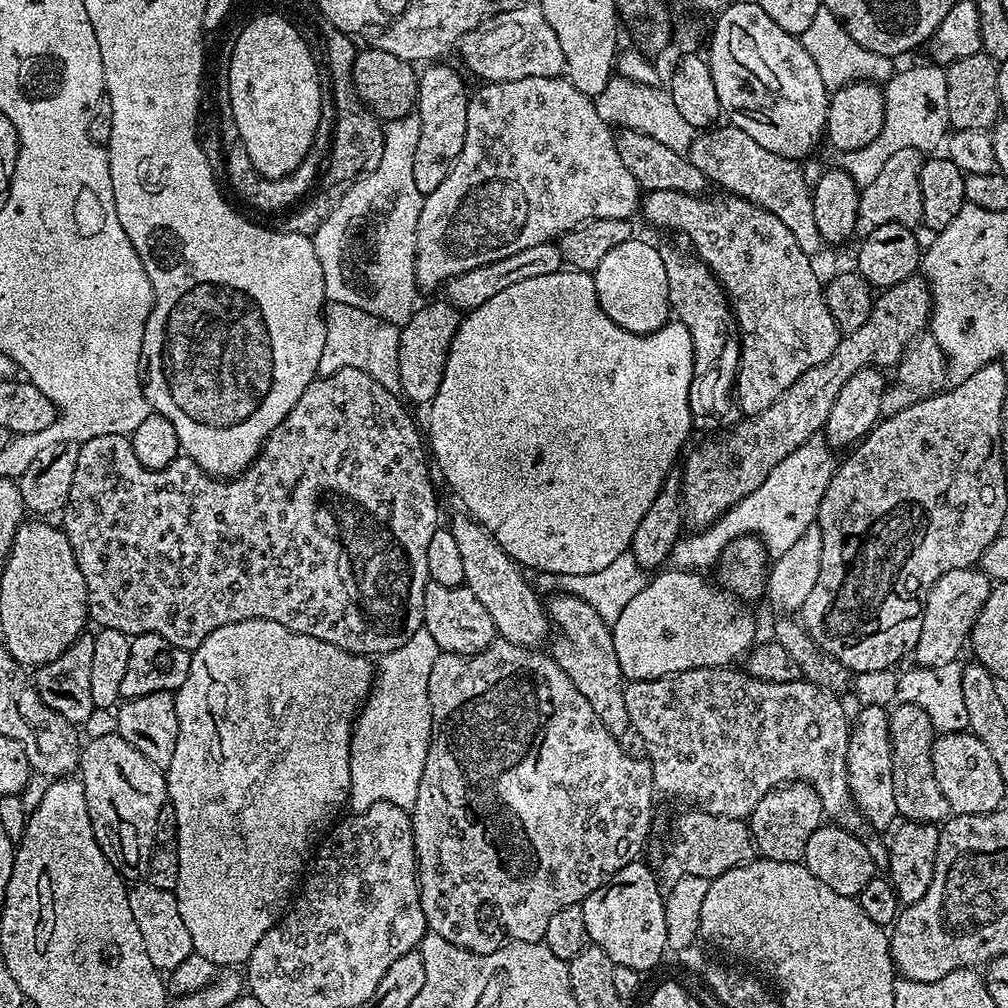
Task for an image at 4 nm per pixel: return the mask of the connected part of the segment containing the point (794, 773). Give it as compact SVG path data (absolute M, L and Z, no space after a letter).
M725 666L723 668L691 668L690 670L686 670L685 672L669 672L667 676L659 676L658 678L654 678L653 680L634 680L631 681L625 687L624 697L626 698L626 710L630 714L630 718L632 719L632 728L634 732L637 732L640 735L640 740L644 743L644 748L648 753L646 753L646 759L649 764L652 766L652 782L657 793L665 792L668 796L673 796L676 800L685 800L685 805L691 806L693 809L705 812L706 814L710 814L711 816L721 816L722 818L734 818L735 820L747 821L753 810L758 806L758 802L762 799L766 794L770 794L775 790L775 788L782 788L785 785L790 785L794 783L807 784L809 788L813 788L818 794L818 798L822 802L822 806L824 807L825 817L833 825L842 827L846 829L848 832L853 834L863 833L863 828L866 828L866 821L864 819L863 814L860 812L859 808L856 806L856 800L852 796L852 791L850 790L850 782L848 781L848 733L850 731L850 716L847 716L844 713L844 708L839 704L837 697L833 695L831 692L825 692L823 688L819 688L816 684L809 684L807 680L801 678L799 680L795 680L794 682L762 682L761 680L753 680L751 676L745 674L743 671L740 672L732 672L731 667Z

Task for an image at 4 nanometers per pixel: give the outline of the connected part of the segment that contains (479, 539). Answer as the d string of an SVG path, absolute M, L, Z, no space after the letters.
M459 515L450 523L450 531L454 534L454 542L458 542L458 555L466 569L464 584L472 591L474 598L478 598L482 606L486 606L490 618L494 618L497 637L506 642L521 644L523 648L543 645L540 643L549 639L548 628L550 632L545 601L529 581L528 584L524 581L525 573L521 565L506 555L502 546L496 544L496 539L471 516Z

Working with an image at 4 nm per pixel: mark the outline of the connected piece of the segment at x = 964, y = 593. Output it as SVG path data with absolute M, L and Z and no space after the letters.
M975 567L950 570L938 577L934 586L928 591L928 597L924 603L922 634L918 636L914 649L915 663L919 667L933 668L951 664L963 648L965 651L974 622L993 587L993 581L988 579L988 575Z

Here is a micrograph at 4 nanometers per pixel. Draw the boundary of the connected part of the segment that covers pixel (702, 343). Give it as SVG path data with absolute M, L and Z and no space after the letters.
M664 248L664 262L666 268L666 280L669 283L669 306L671 315L690 330L690 342L692 343L692 356L708 354L716 356L722 348L724 332L729 331L732 318L728 297L724 295L724 287L716 279L715 272L697 258L691 251L679 252L676 248Z

